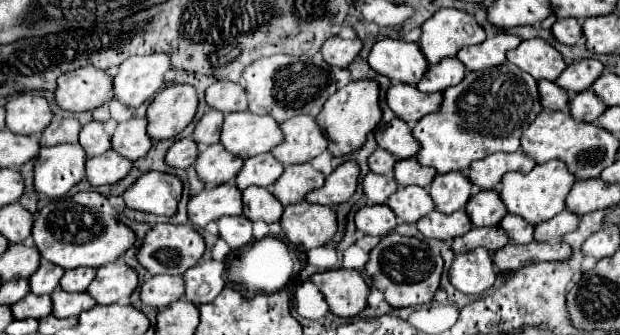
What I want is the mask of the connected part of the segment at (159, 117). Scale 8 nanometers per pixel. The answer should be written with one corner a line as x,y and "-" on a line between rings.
171,85
161,89
147,109
149,135
153,139
171,139
179,135
197,115
199,97
193,85

